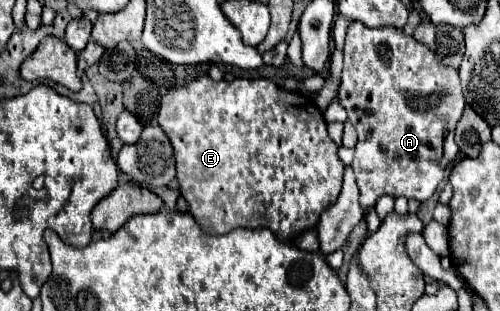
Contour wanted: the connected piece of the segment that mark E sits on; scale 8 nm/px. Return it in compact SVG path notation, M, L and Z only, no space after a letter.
M207 74L191 80L183 88L173 88L161 98L159 106L159 126L165 130L169 136L173 148L175 148L175 162L177 162L177 180L181 194L189 202L189 212L195 216L195 220L205 226L205 230L211 230L215 234L227 234L235 228L269 228L275 232L277 238L281 240L295 240L299 230L311 228L317 224L319 214L325 206L333 204L341 192L341 182L343 182L343 164L337 158L337 146L327 134L327 124L319 108L313 104L311 98L299 94L299 92L289 92L279 88L275 82L267 78L235 78L231 82L213 82Z

